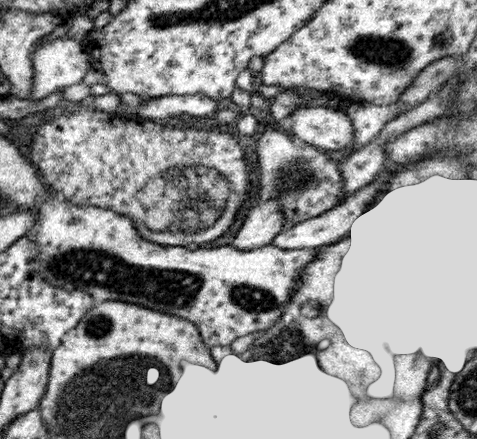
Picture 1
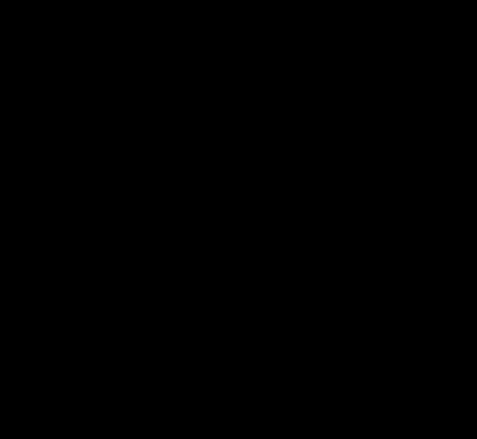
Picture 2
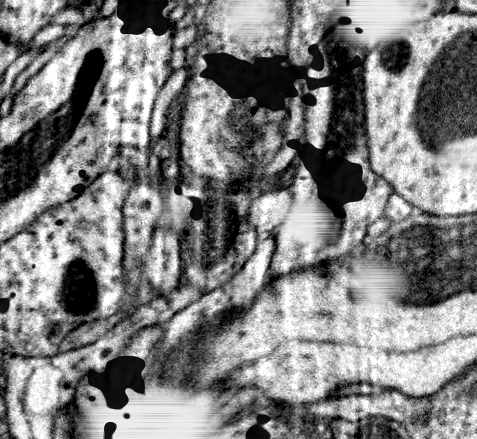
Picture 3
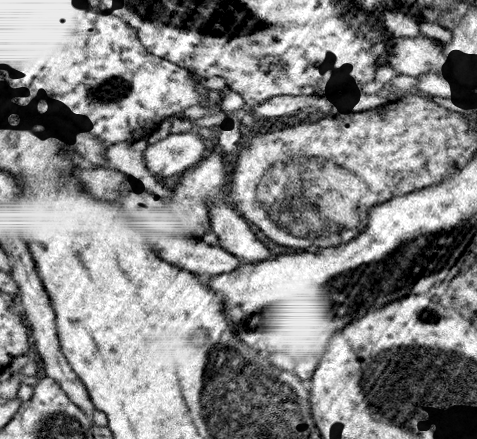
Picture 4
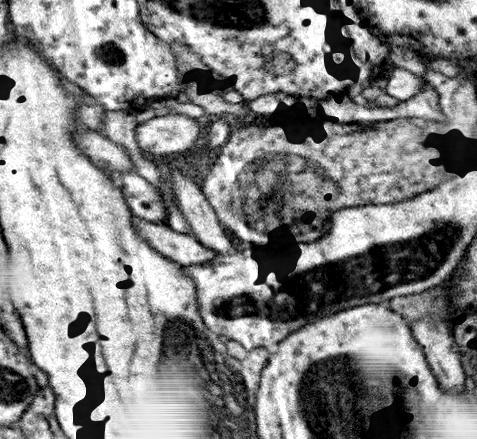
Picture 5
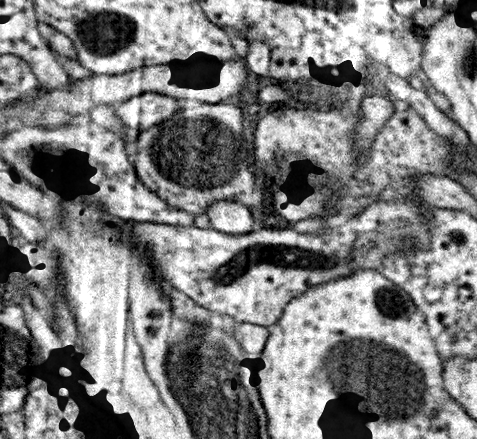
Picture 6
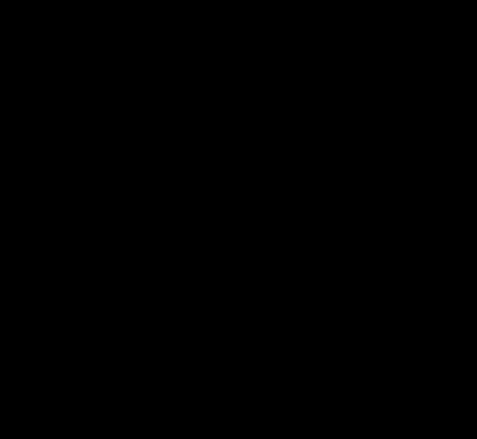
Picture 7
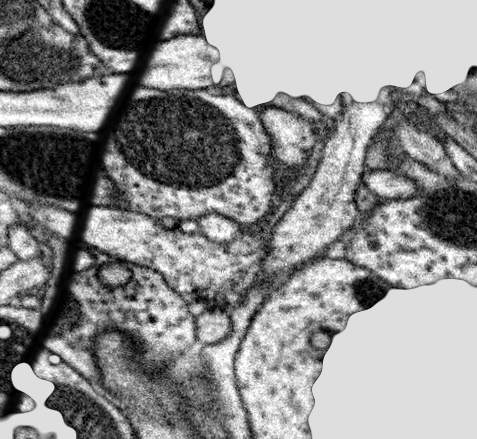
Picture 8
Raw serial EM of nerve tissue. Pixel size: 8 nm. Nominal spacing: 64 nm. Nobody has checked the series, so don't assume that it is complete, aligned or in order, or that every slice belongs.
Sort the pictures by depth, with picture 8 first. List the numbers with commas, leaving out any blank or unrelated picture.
8, 6, 3, 1, 4, 5

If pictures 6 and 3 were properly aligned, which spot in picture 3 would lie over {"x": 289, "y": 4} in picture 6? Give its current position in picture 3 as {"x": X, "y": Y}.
{"x": 79, "y": 112}

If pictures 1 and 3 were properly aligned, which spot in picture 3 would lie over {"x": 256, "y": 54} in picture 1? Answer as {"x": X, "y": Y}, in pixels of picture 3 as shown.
{"x": 99, "y": 167}

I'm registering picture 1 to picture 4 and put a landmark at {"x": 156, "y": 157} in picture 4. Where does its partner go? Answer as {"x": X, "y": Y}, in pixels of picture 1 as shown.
{"x": 333, "y": 127}

